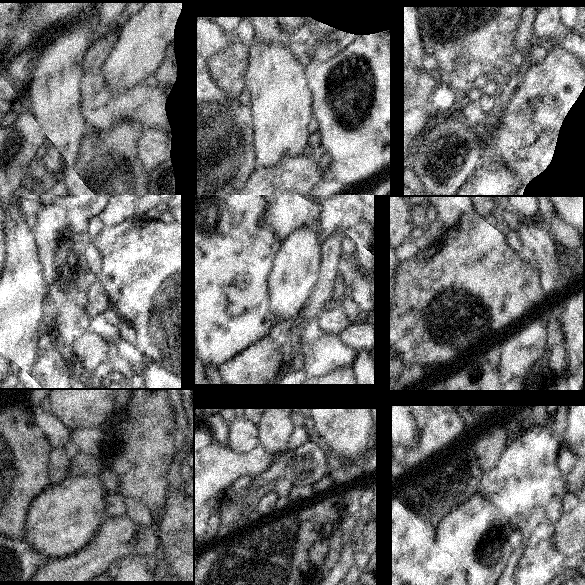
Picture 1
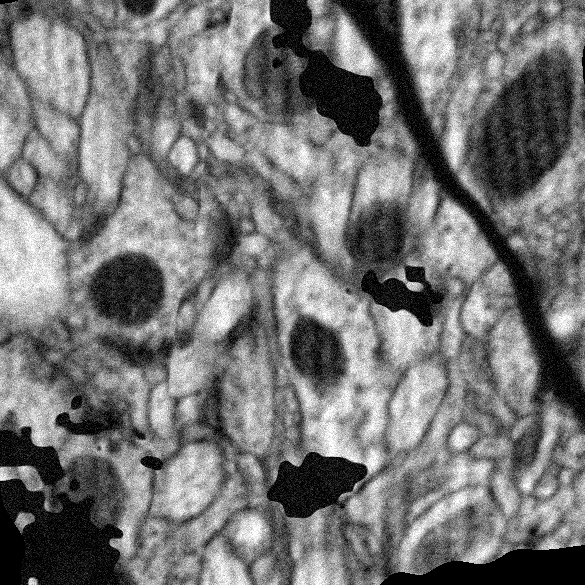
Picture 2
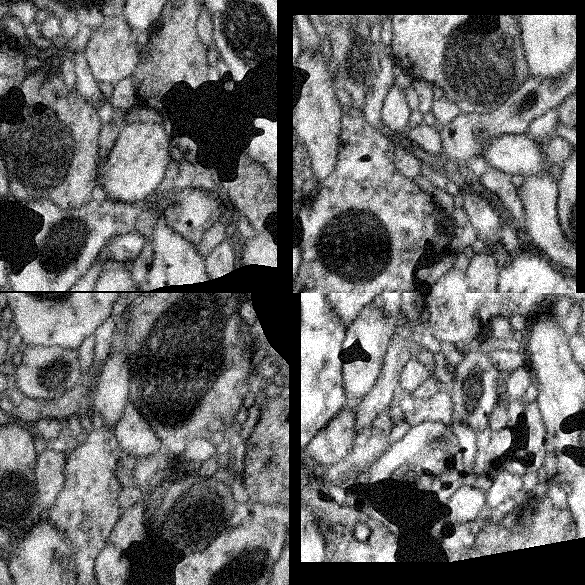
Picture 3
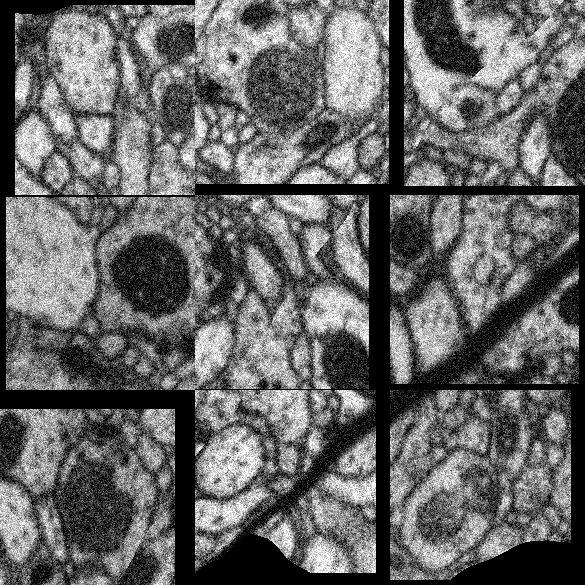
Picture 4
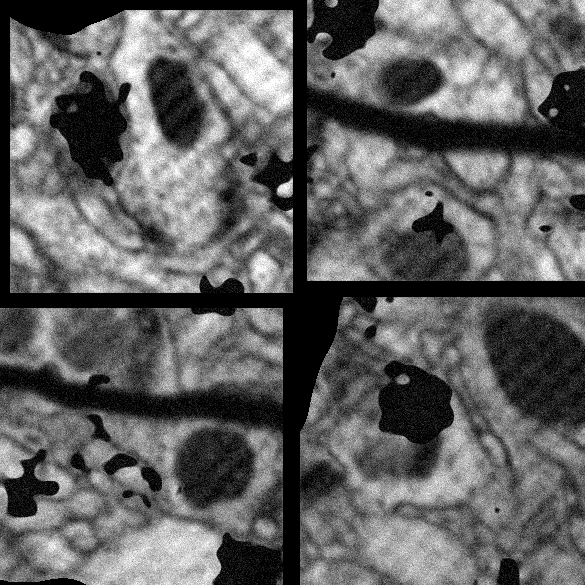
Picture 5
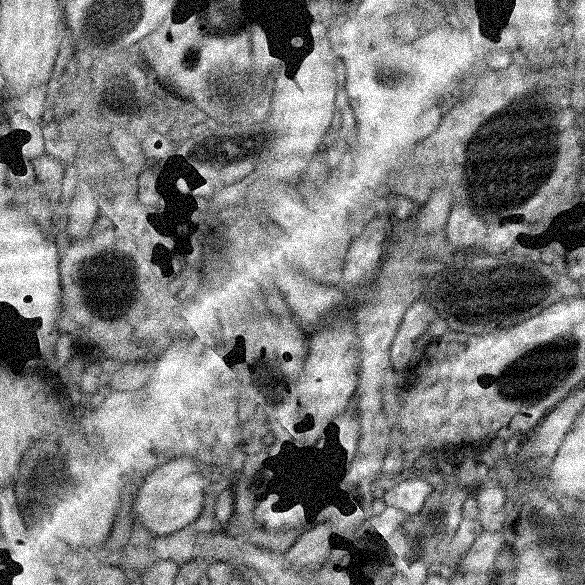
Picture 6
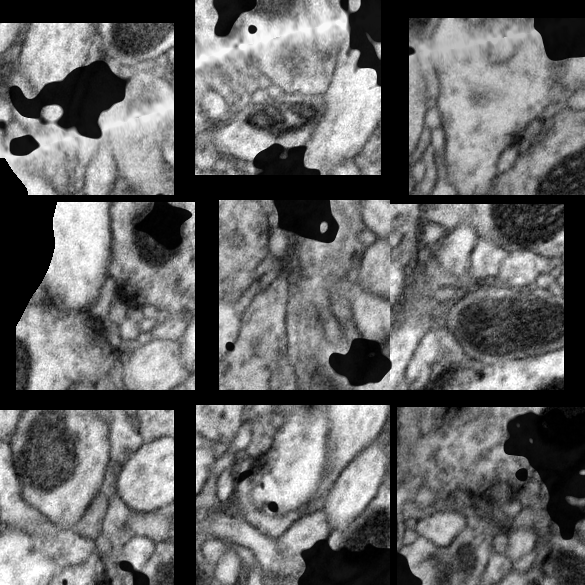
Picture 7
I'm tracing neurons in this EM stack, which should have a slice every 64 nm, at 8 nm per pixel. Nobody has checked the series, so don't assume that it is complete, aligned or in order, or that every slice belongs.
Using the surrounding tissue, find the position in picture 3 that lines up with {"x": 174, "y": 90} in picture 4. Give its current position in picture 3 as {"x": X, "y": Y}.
{"x": 354, "y": 59}

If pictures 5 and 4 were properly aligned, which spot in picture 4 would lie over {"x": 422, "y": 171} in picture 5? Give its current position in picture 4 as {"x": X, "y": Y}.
{"x": 162, "y": 479}

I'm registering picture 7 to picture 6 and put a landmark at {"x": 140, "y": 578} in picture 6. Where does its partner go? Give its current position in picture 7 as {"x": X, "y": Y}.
{"x": 114, "y": 553}

